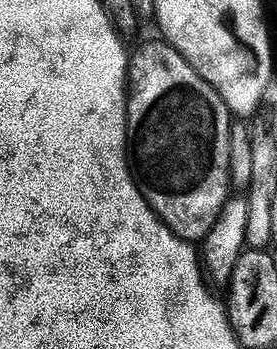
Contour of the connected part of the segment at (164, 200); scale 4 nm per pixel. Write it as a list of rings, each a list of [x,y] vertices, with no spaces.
[[[162,39],[151,41],[148,45],[143,45],[139,50],[132,52],[129,57],[129,96],[127,99],[127,148],[129,150],[129,164],[131,166],[131,176],[135,179],[135,185],[141,191],[141,195],[149,203],[149,207],[165,224],[173,235],[177,235],[182,241],[192,243],[202,243],[213,231],[219,216],[223,214],[223,209],[233,193],[231,183],[231,168],[229,167],[229,135],[233,124],[233,114],[228,109],[227,104],[217,95],[217,91],[197,71],[182,55],[175,50],[172,45],[167,44]]]

